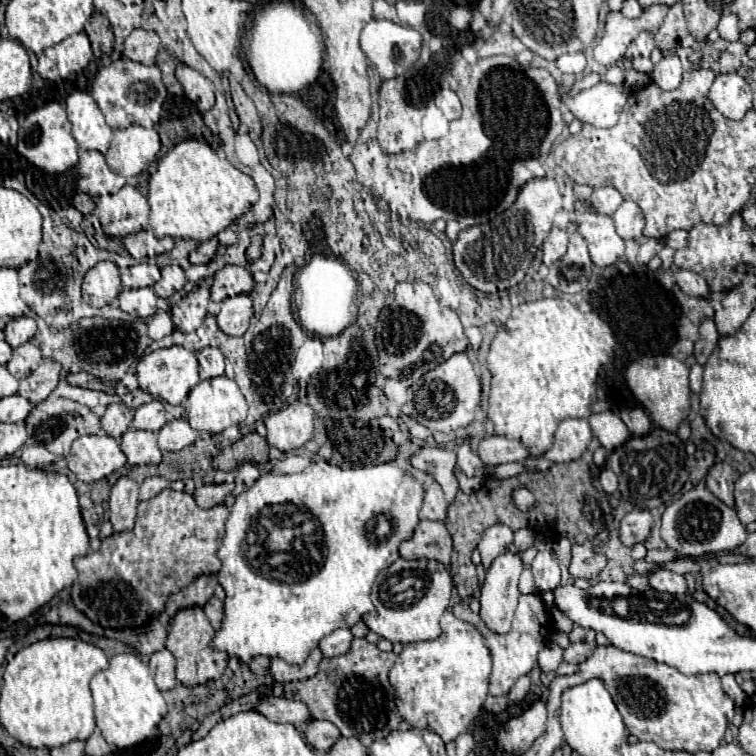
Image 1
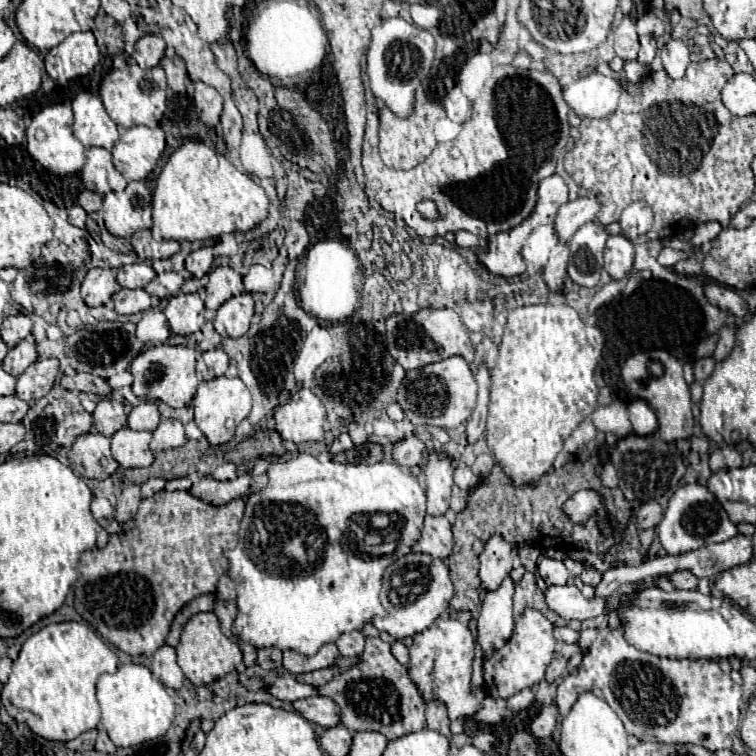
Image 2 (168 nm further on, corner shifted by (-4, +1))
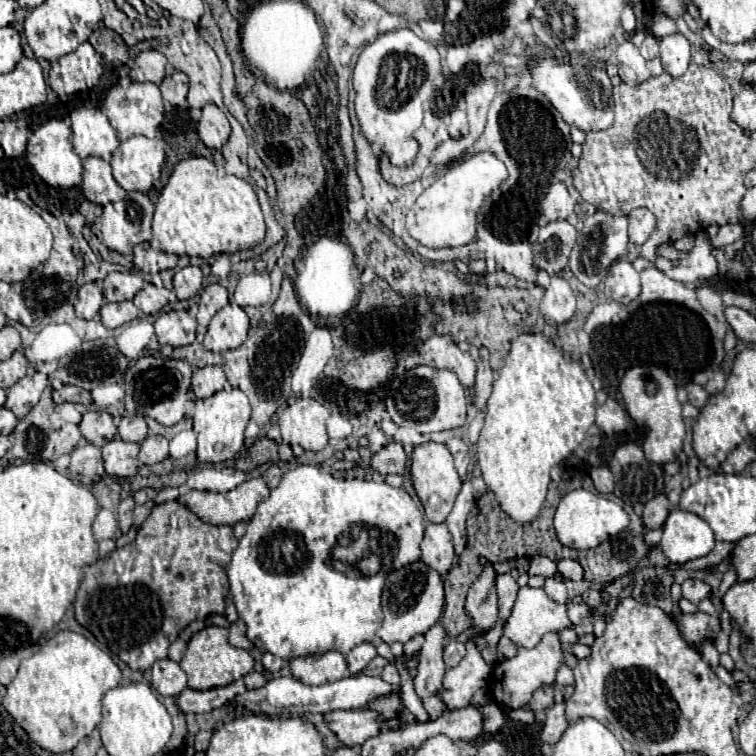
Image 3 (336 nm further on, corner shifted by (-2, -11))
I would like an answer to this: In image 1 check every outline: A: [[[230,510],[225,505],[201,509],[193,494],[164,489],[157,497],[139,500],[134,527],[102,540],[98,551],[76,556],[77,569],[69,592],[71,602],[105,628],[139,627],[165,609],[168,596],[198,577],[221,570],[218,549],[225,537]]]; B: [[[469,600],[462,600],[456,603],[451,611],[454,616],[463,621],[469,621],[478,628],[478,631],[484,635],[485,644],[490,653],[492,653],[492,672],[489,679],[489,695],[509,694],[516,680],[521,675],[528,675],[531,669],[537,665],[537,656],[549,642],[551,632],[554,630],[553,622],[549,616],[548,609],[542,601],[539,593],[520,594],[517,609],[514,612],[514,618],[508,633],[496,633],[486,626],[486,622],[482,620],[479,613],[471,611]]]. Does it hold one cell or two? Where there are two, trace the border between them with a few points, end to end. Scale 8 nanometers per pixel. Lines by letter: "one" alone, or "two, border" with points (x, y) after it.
A: one
B: one

